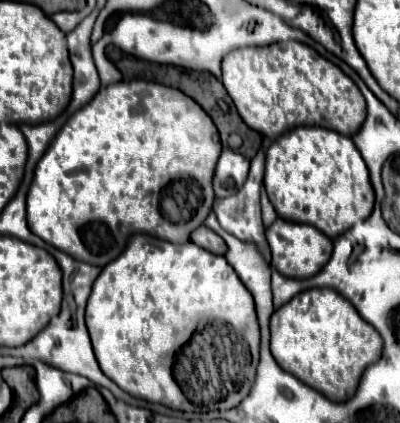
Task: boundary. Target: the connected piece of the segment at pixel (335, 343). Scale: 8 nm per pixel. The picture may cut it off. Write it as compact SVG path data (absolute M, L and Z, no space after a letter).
M311 288L293 296L273 312L269 328L271 354L279 366L333 402L345 402L355 394L363 370L377 362L383 350L379 332L333 288Z

